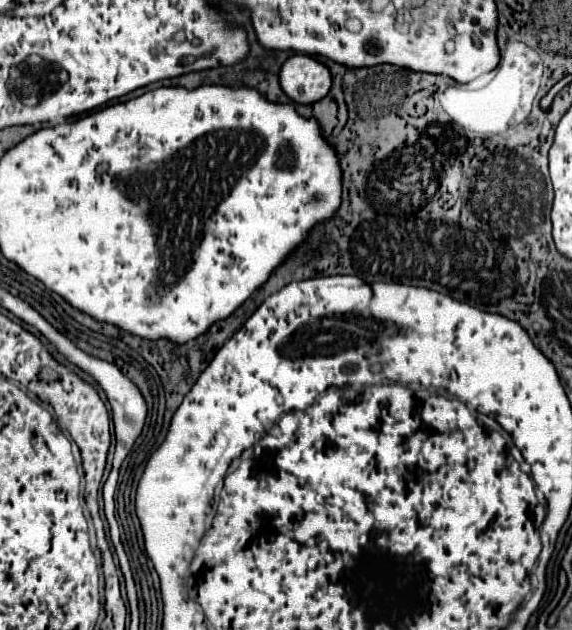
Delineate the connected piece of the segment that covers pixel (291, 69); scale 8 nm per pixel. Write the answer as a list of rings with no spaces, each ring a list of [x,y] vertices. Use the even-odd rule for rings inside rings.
[[[293,55],[281,67],[281,87],[299,105],[313,105],[331,89],[331,73],[325,65],[307,55]]]

